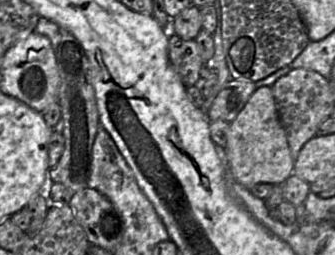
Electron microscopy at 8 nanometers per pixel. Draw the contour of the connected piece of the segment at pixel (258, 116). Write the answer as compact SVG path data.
M271 87L257 89L230 123L225 152L234 179L249 190L260 183L283 185L293 174L294 161Z

